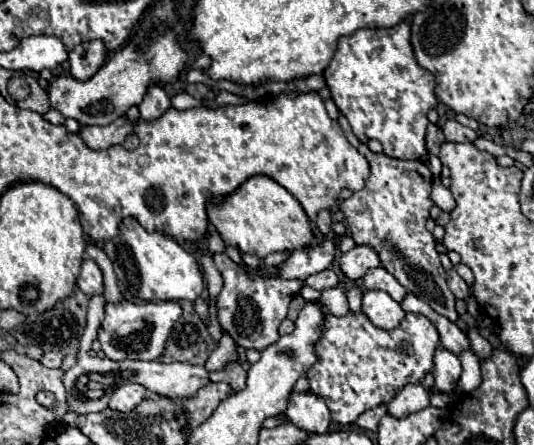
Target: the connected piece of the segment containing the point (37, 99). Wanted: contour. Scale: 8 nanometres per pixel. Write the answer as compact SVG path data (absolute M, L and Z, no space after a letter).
M24 75L24 79L30 85L30 97L23 101L23 109L30 109L36 113L48 113L50 111L48 93L38 85L38 81L32 75Z

